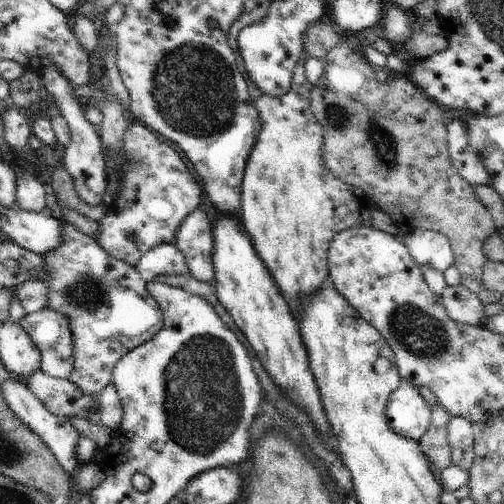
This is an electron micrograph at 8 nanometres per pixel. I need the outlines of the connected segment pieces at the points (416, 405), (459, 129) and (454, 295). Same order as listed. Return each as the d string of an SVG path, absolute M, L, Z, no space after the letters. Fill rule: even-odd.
M402 384L392 393L386 409L390 428L396 434L419 441L431 423L431 406L412 384Z
M460 118L447 123L447 147L450 153L451 165L471 186L489 184L488 172L485 170L478 150L469 145L467 127Z
M461 282L447 284L441 294L441 303L452 320L472 326L484 324L485 306L478 295L470 292Z

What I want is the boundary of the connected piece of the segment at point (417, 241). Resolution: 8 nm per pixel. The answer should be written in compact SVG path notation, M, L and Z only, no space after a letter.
M414 228L411 232L407 232L404 244L420 266L428 263L444 272L454 264L450 239L434 229Z

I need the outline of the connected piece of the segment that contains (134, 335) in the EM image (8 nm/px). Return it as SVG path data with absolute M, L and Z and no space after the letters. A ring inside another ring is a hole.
M72 223L63 224L61 245L49 255L42 256L47 260L47 273L51 274L51 279L46 283L50 287L48 307L65 314L71 322L75 361L68 379L84 392L97 397L111 382L116 363L130 351L153 339L156 333L162 330L162 311L150 296L146 281L135 267L111 257L93 238L78 231Z

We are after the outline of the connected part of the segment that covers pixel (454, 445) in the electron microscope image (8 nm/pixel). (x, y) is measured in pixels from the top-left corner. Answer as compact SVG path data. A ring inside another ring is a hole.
M451 417L447 426L447 441L451 450L451 464L453 466L466 466L464 472L473 462L475 450L472 434L472 422L462 417Z

